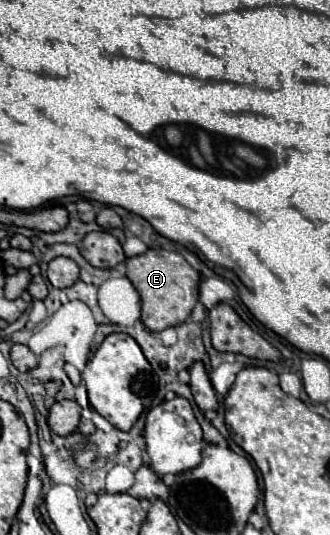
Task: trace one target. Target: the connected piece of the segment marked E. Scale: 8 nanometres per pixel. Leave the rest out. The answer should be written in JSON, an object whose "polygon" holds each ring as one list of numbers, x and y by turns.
{"polygon":[[151,248,141,256,127,260,127,278,133,282,141,296,143,310,141,322,151,332,161,332,169,326,183,324,199,298,199,272,177,252,167,252,163,248]]}

